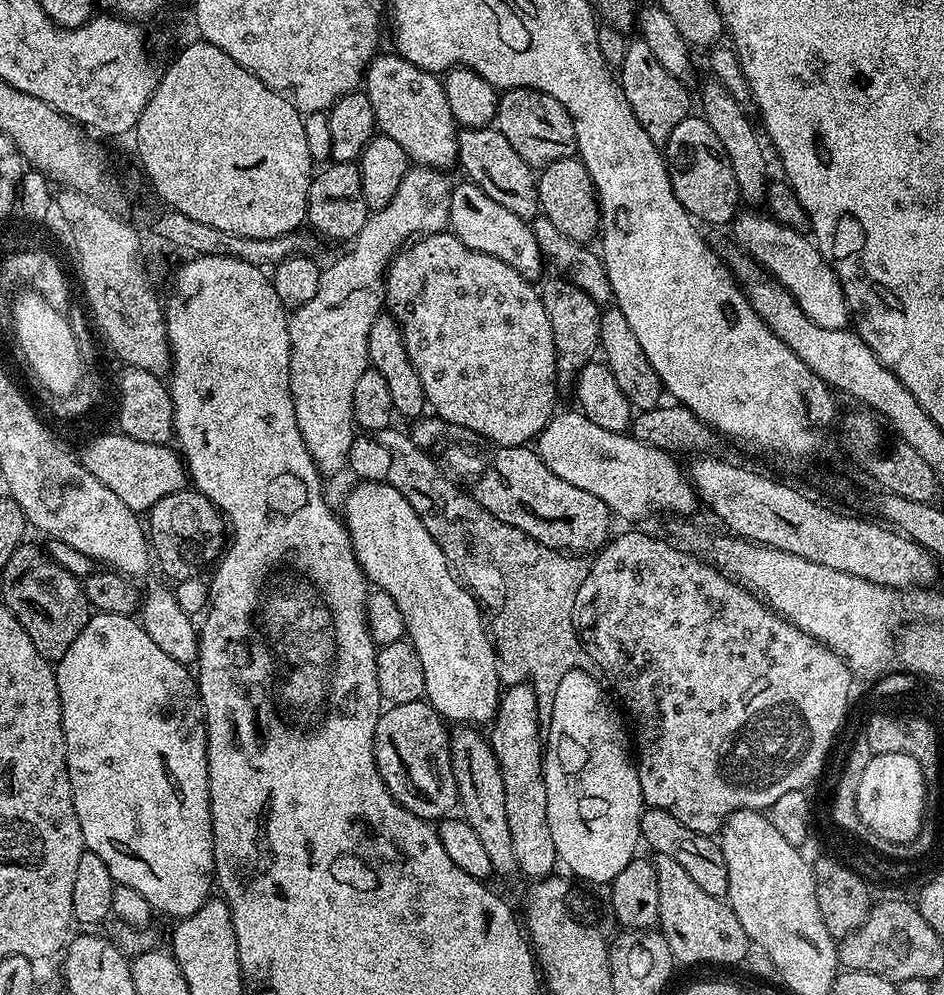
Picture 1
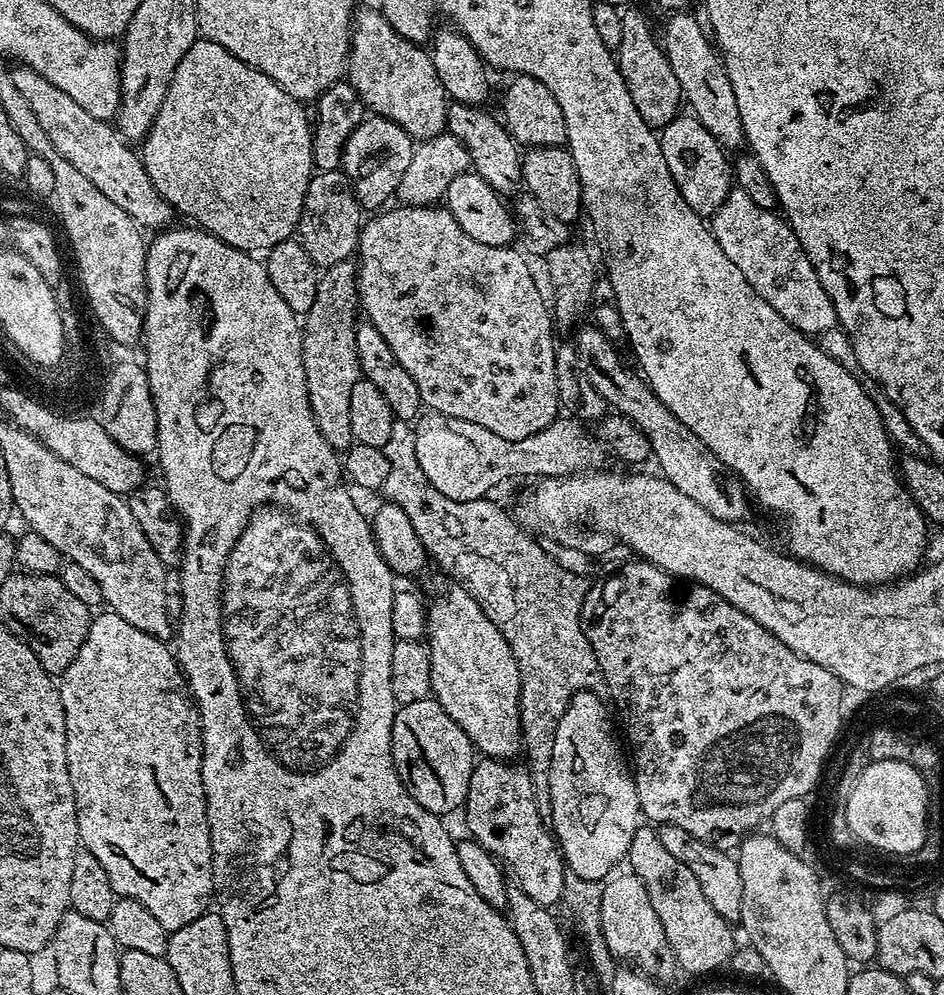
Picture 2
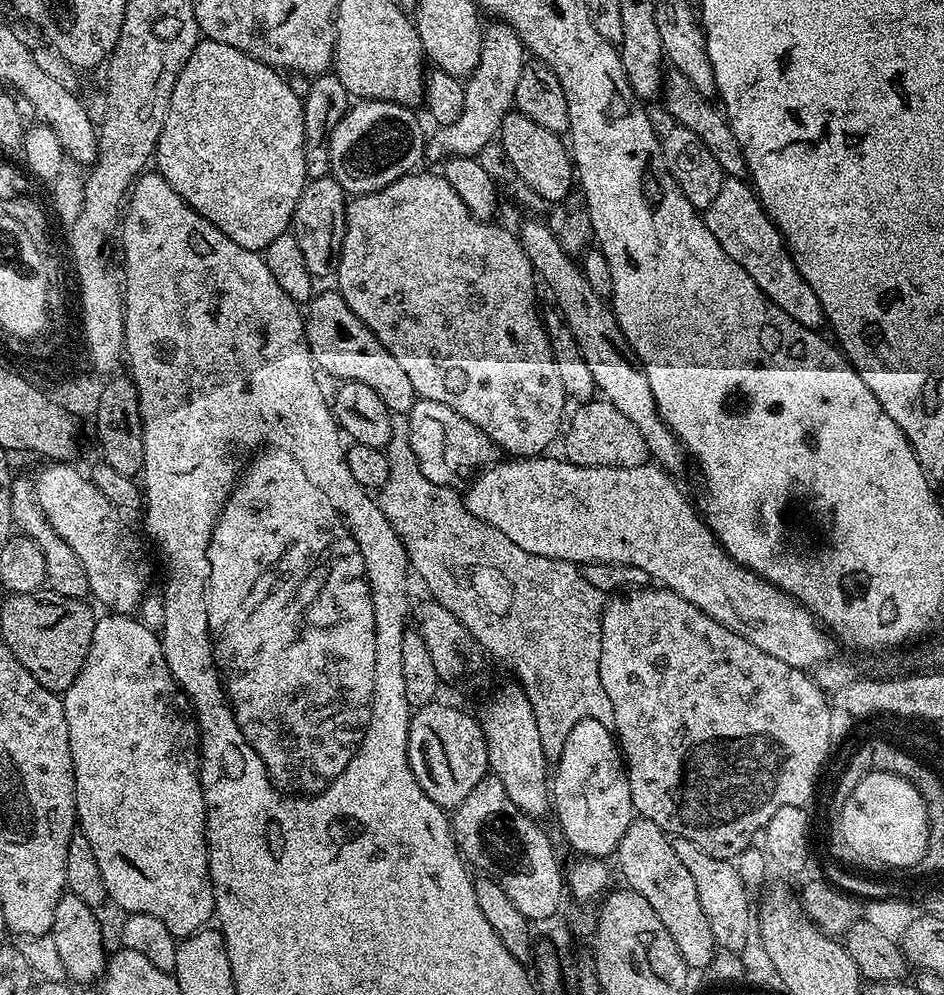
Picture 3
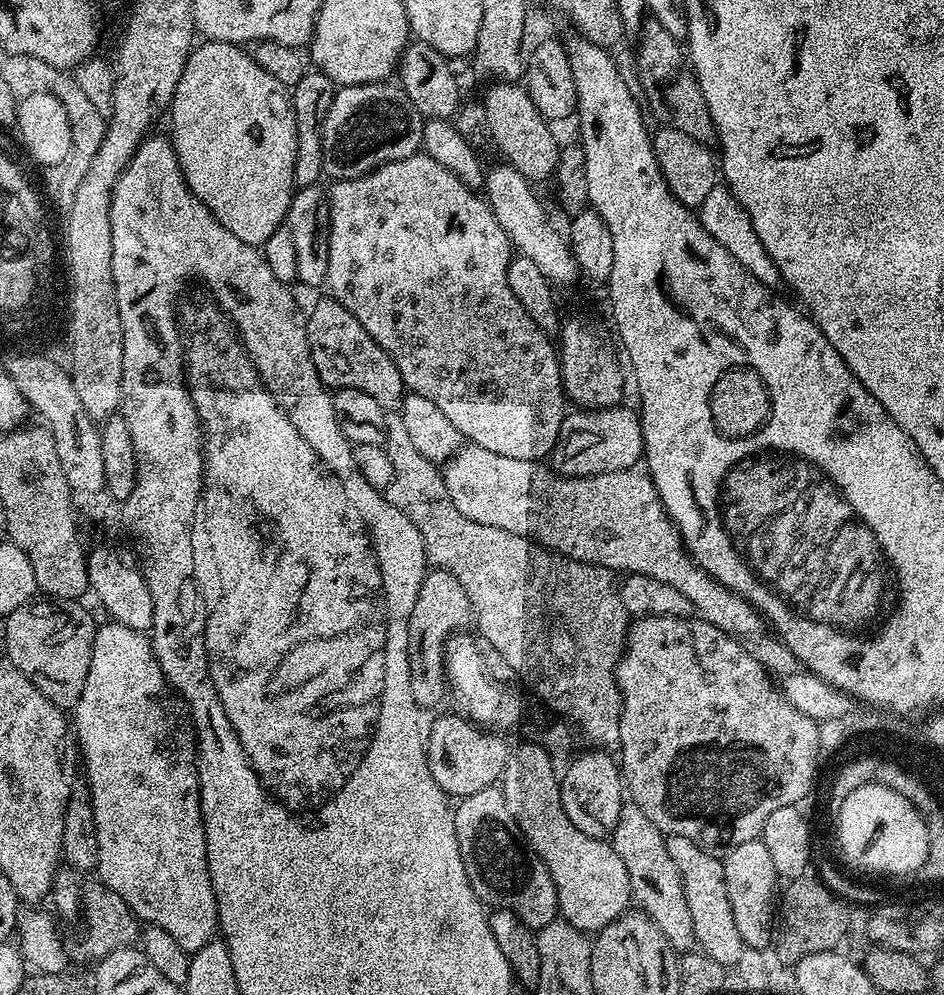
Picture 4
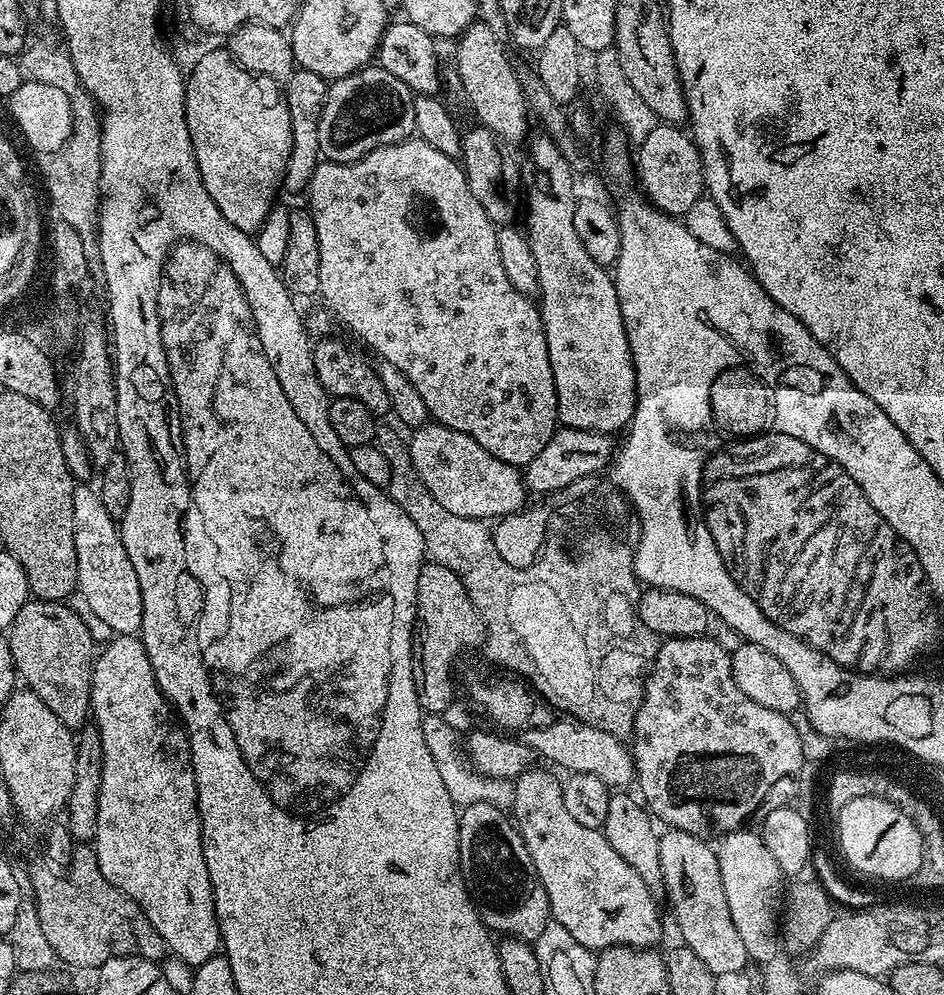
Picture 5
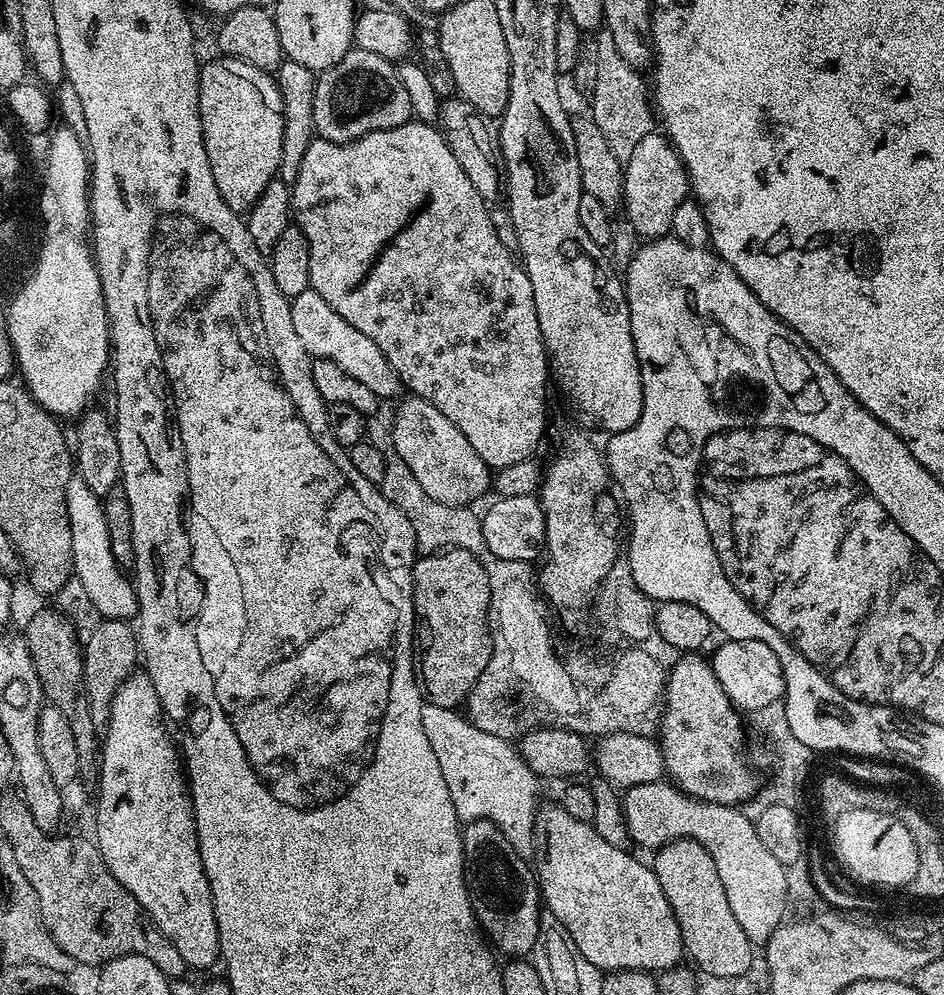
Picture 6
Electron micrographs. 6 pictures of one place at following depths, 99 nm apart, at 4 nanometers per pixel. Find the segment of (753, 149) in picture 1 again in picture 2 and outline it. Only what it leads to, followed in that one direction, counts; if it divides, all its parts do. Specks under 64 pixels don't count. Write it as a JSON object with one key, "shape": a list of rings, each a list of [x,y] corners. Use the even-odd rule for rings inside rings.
{"shape":[[[676,10],[669,16],[672,17],[664,24],[664,36],[662,32],[662,47],[670,62],[670,70],[674,70],[674,78],[678,78],[683,103],[692,107],[689,108],[691,115],[702,122],[710,134],[714,134],[722,147],[726,150],[743,149],[746,141],[742,113],[738,111],[738,98],[734,98],[734,86],[730,86],[730,78],[716,44],[705,39],[691,11]]]}

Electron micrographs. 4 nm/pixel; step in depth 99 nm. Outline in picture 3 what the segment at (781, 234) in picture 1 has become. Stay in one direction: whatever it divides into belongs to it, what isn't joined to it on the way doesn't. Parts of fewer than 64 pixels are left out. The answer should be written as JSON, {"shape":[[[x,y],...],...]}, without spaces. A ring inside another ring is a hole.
{"shape":[[[726,178],[722,182],[722,190],[718,190],[714,202],[702,212],[706,226],[710,226],[710,234],[718,238],[718,246],[758,282],[758,290],[778,306],[778,310],[786,310],[794,322],[804,328],[819,329],[825,323],[822,302],[818,302],[818,294],[810,290],[806,278],[798,274],[792,256],[784,245],[784,237],[776,228],[776,223],[760,205],[760,199],[749,181],[744,178]]]}

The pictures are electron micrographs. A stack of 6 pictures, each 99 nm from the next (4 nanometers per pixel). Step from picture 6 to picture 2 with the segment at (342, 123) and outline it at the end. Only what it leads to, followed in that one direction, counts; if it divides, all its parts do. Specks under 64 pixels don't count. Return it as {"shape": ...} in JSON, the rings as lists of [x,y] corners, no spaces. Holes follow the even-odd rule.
{"shape":[[[375,114],[365,118],[356,127],[354,134],[350,134],[344,147],[342,171],[352,183],[361,209],[383,209],[395,197],[398,182],[402,182],[402,173],[406,171],[406,166],[410,166],[413,147],[414,137],[406,134],[406,130],[398,126],[398,122],[390,122],[390,118],[382,118]]]}

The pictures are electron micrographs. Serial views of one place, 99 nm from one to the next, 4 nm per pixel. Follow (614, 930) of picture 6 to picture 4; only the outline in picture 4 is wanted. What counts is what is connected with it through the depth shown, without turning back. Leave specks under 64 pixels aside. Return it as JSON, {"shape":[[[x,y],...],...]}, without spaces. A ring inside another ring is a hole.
{"shape":[[[540,742],[524,744],[509,755],[504,774],[498,781],[498,787],[506,798],[506,807],[514,814],[514,822],[523,830],[528,845],[538,853],[542,862],[550,870],[550,878],[554,878],[554,886],[560,903],[559,915],[570,921],[572,925],[585,934],[595,934],[608,924],[620,919],[629,911],[633,903],[630,878],[626,874],[626,866],[622,866],[622,858],[612,849],[607,839],[590,834],[582,834],[570,818],[566,818],[566,810],[560,797],[560,776],[558,768],[552,765],[553,753]]]}

